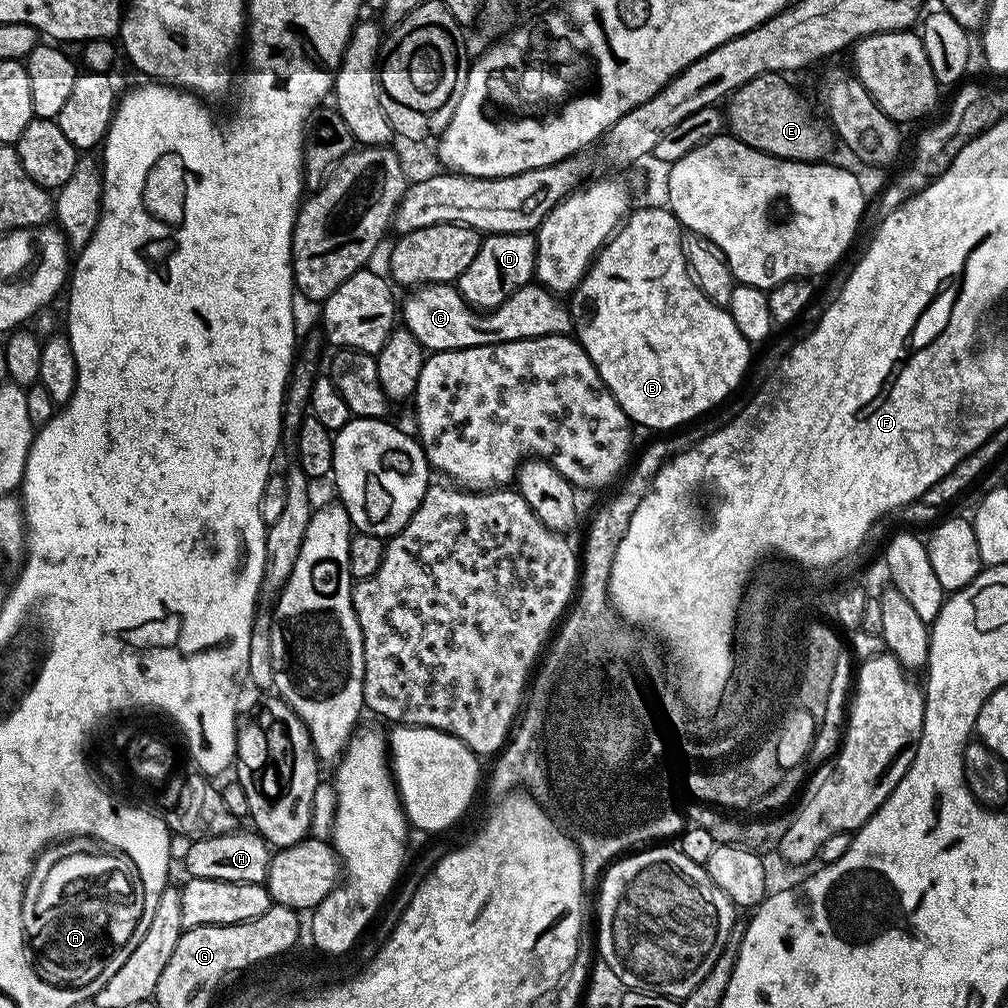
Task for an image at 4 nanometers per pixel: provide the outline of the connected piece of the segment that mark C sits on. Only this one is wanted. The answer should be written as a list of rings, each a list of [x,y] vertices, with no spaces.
[[[533,282],[520,288],[496,308],[477,310],[467,304],[462,294],[451,284],[421,284],[402,300],[402,324],[418,338],[429,353],[473,348],[483,344],[501,344],[529,340],[539,336],[567,336],[573,331],[572,313],[559,295]]]

